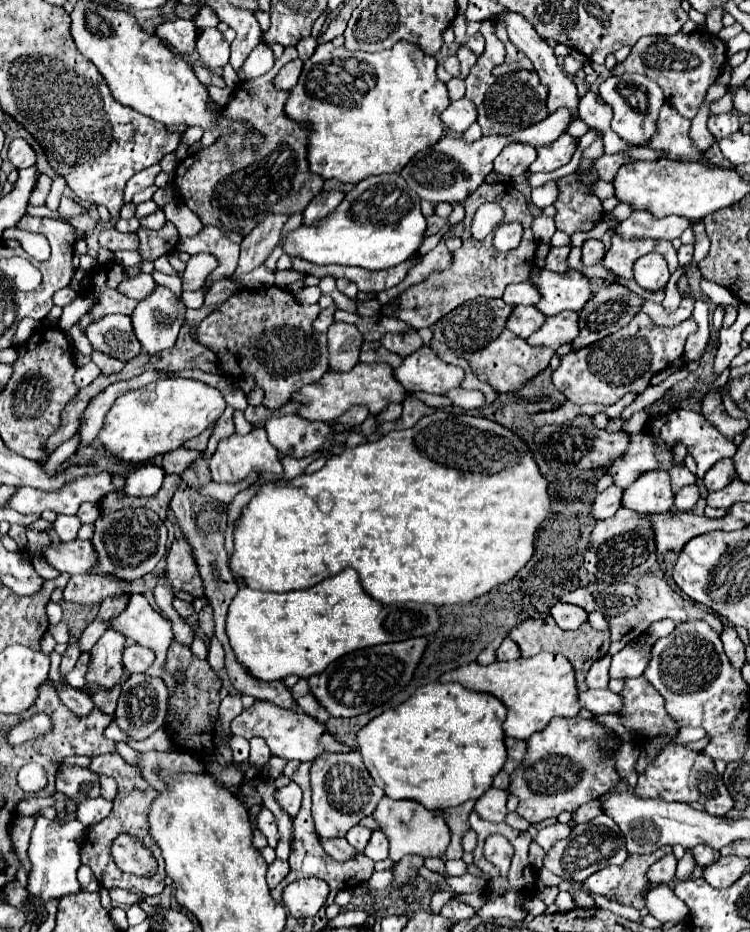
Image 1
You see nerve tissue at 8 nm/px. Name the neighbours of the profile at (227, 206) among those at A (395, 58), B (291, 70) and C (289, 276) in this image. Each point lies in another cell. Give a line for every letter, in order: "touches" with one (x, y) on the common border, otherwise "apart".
A: touches (307, 140)
B: touches (278, 73)
C: apart

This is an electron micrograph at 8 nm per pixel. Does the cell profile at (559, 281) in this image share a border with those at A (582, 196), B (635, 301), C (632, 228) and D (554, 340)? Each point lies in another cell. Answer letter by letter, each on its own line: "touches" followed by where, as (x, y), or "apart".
A: apart
B: touches (585, 302)
C: apart
D: touches (561, 312)

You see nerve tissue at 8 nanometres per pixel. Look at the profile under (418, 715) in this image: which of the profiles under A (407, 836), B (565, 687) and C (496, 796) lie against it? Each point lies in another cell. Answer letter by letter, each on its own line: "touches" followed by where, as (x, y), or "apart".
A: touches (413, 800)
B: touches (481, 692)
C: touches (484, 793)

